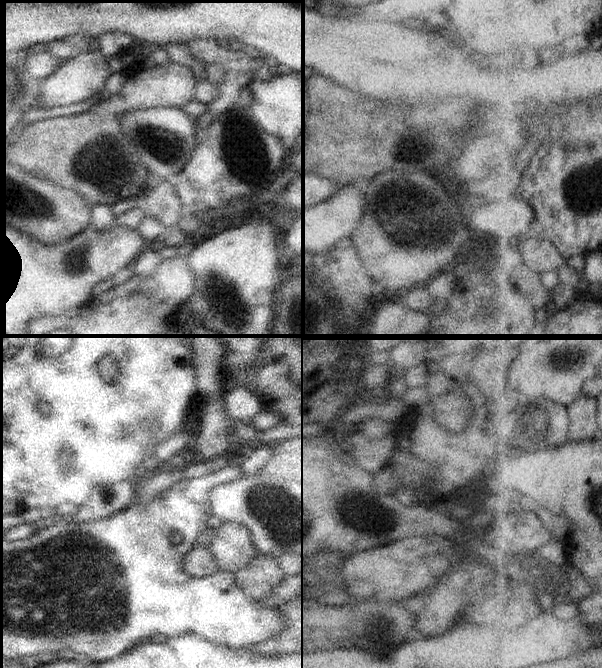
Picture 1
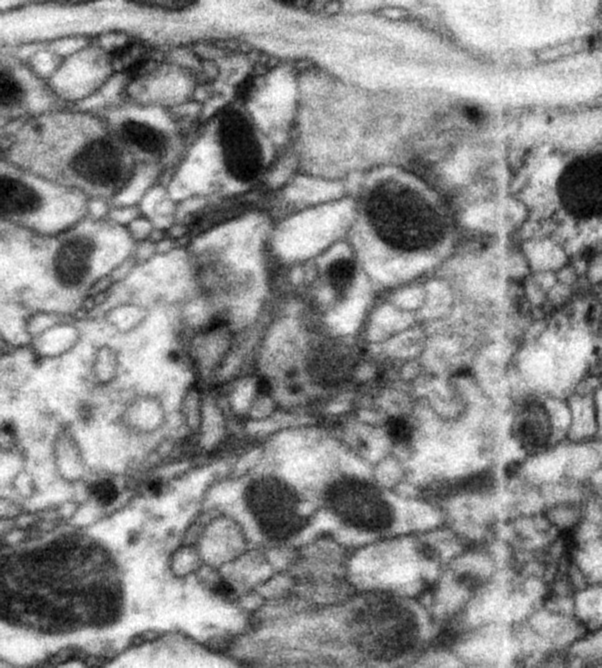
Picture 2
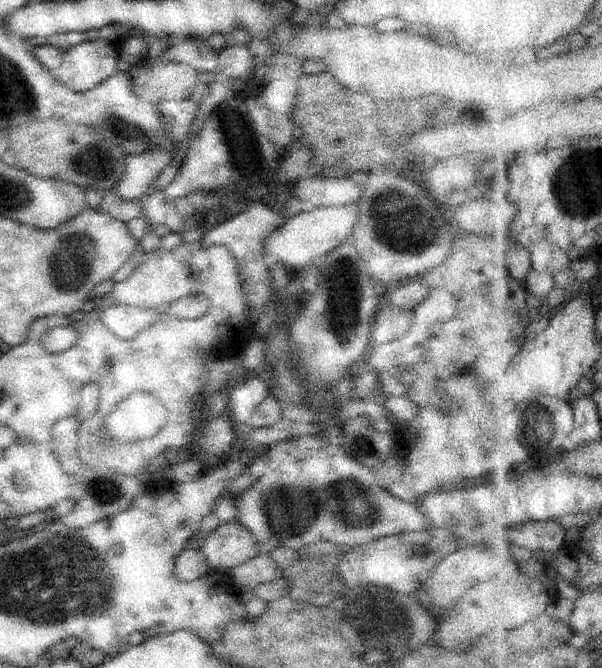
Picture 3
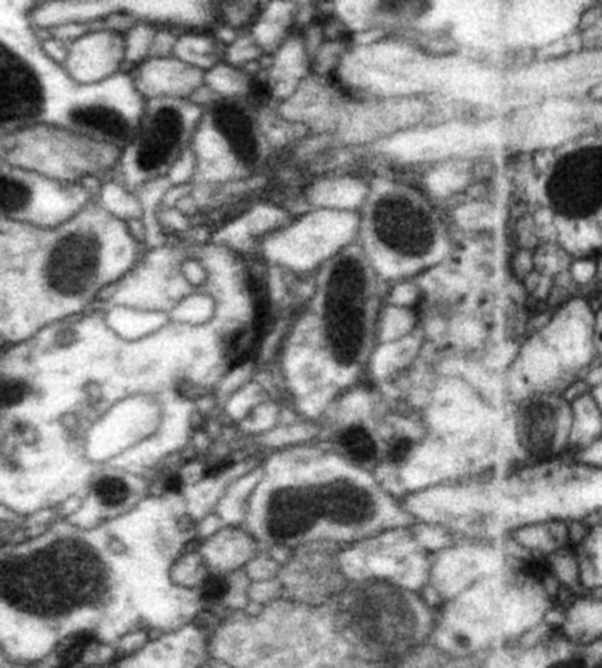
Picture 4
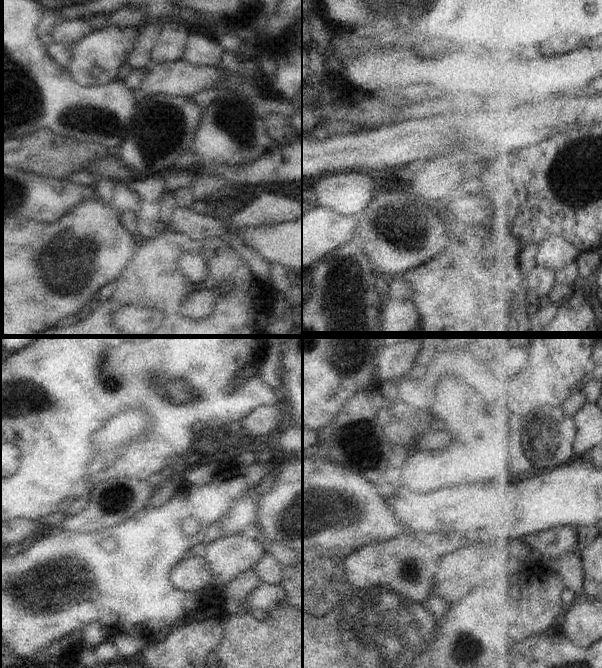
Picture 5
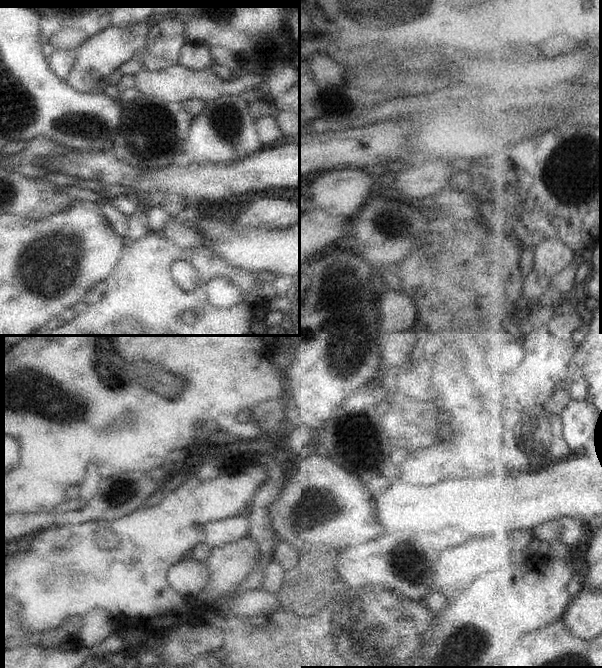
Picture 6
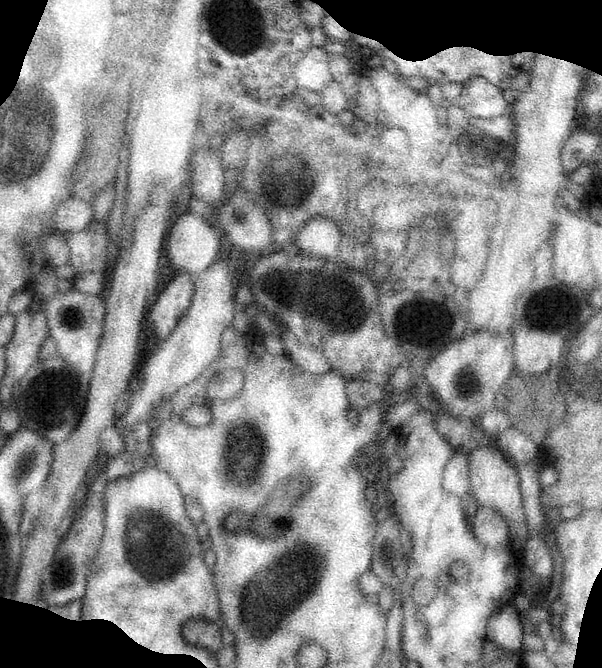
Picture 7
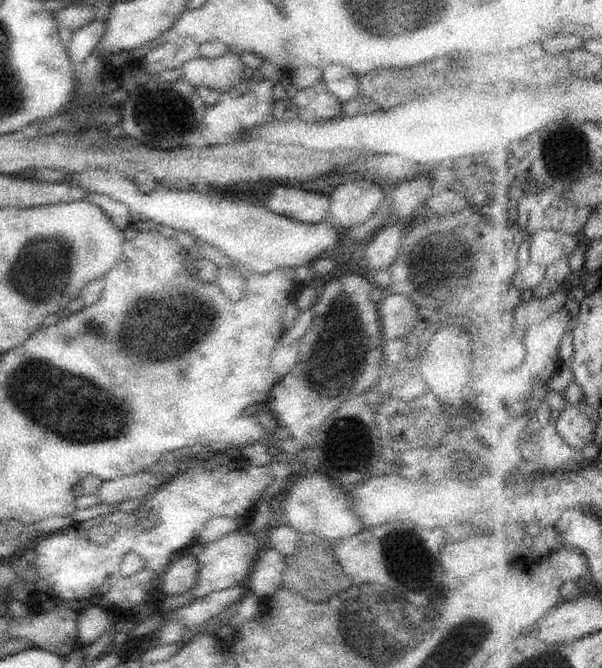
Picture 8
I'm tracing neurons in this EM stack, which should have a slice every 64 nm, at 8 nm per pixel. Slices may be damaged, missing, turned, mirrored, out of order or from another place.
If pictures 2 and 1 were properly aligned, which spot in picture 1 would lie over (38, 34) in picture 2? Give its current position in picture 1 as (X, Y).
(38, 35)

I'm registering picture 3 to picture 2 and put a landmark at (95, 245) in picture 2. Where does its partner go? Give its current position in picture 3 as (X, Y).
(94, 245)

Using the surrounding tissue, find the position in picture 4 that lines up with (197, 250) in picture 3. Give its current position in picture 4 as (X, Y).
(200, 254)

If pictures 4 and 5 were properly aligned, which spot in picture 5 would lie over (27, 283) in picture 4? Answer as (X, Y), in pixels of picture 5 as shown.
(26, 282)

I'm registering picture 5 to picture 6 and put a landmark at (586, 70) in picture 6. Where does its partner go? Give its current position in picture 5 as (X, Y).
(587, 72)

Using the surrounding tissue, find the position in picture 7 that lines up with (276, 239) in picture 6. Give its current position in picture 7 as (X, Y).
(197, 319)

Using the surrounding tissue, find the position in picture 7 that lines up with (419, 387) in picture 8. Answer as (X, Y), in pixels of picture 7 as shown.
(396, 239)

